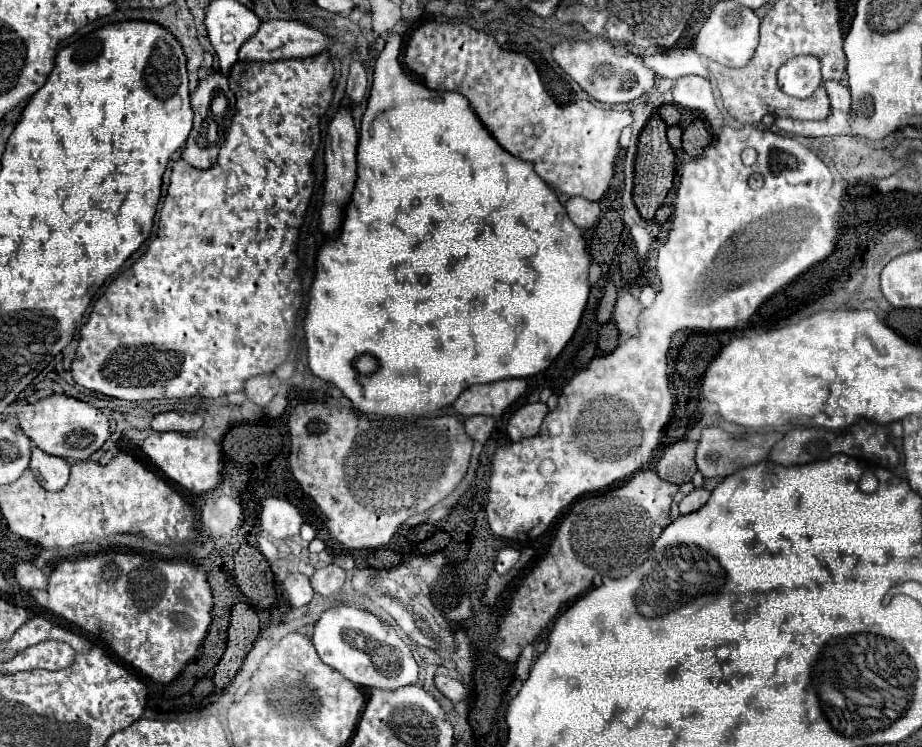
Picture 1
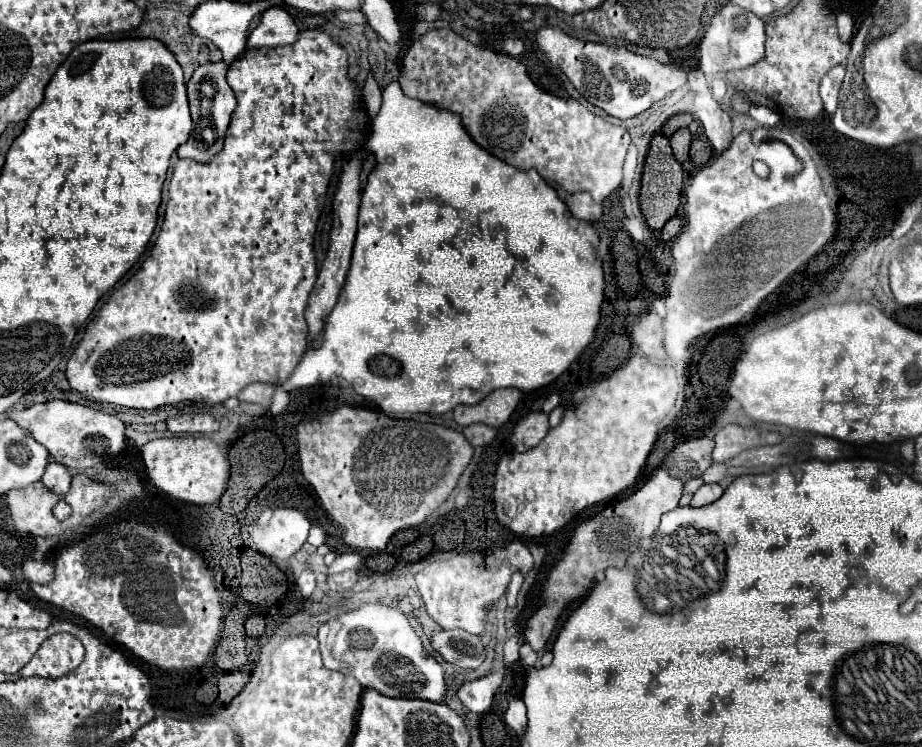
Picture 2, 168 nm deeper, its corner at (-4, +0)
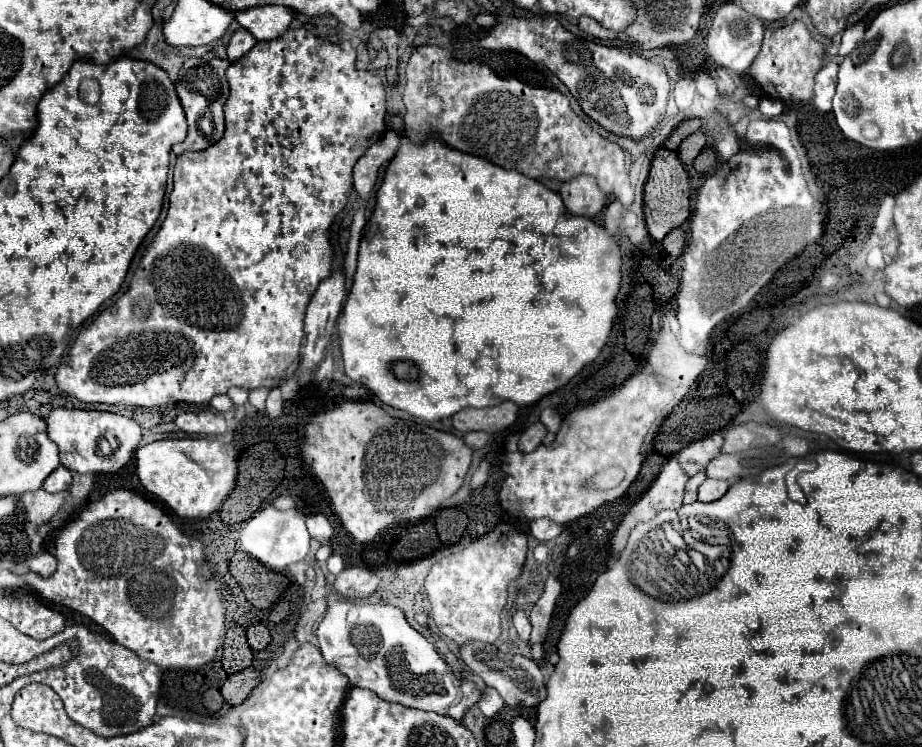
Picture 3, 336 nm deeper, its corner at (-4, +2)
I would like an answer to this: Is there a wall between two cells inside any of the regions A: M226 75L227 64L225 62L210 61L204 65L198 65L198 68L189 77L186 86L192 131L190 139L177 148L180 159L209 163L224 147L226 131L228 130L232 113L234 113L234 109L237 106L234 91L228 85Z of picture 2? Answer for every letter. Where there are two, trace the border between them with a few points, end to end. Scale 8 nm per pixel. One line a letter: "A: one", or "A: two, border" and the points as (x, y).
A: one

